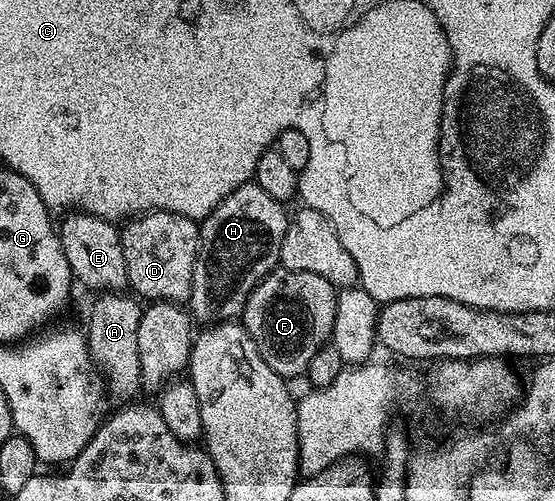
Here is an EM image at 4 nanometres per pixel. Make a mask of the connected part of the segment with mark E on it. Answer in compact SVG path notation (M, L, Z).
M74 211L59 220L62 253L70 261L73 280L95 293L120 293L128 287L126 256L122 253L120 227L111 218L94 217L85 211Z

